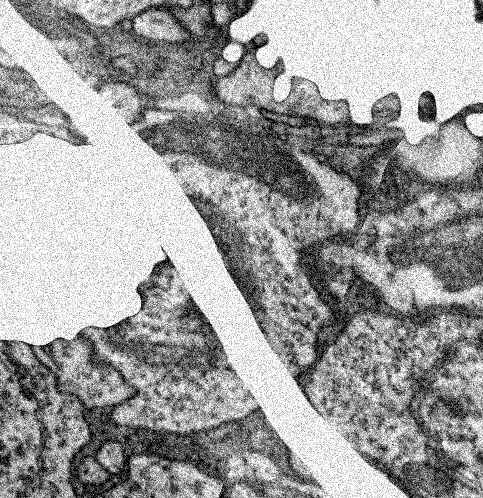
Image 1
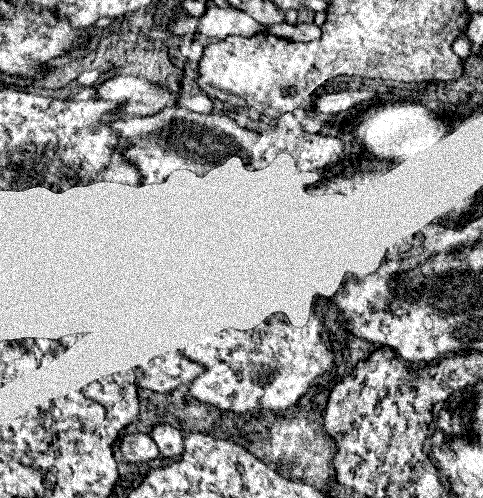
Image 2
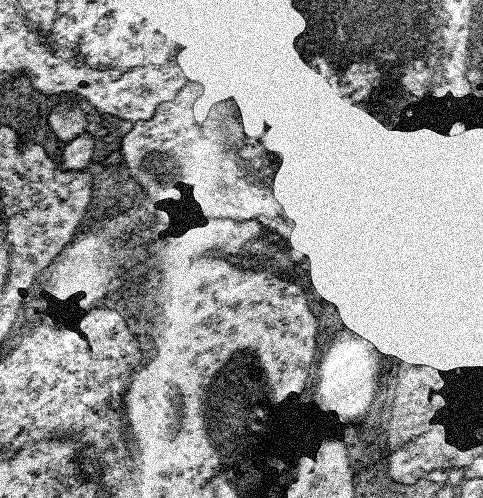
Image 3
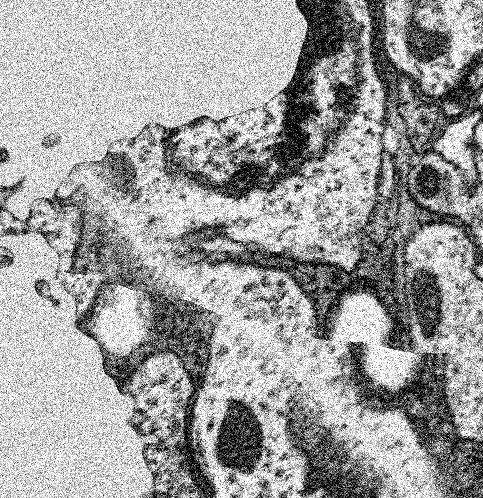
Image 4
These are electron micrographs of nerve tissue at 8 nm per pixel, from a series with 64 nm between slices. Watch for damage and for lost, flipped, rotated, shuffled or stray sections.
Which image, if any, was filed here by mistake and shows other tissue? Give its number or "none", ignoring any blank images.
none

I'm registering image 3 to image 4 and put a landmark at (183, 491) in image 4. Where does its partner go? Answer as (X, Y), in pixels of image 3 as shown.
(102, 455)

